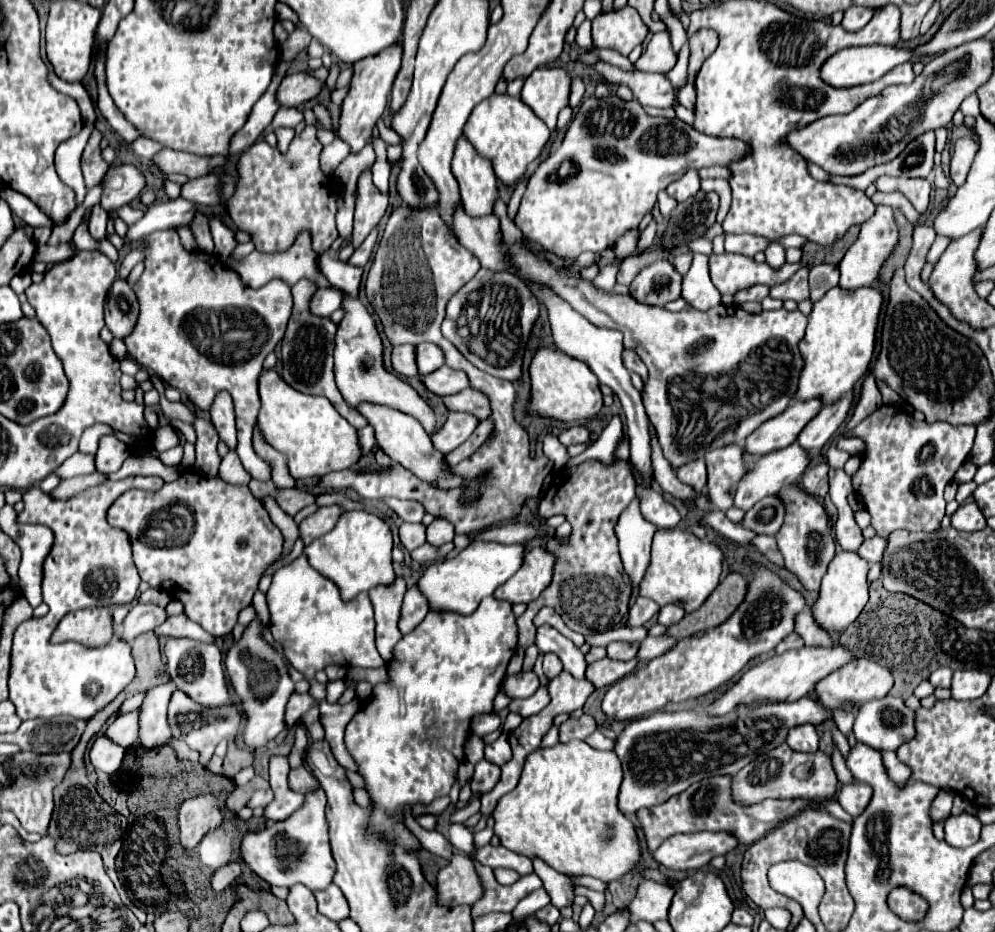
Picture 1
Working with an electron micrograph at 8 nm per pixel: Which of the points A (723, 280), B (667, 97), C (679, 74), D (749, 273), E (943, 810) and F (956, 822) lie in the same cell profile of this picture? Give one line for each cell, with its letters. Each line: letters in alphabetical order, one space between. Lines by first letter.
A D
B
C
E
F

